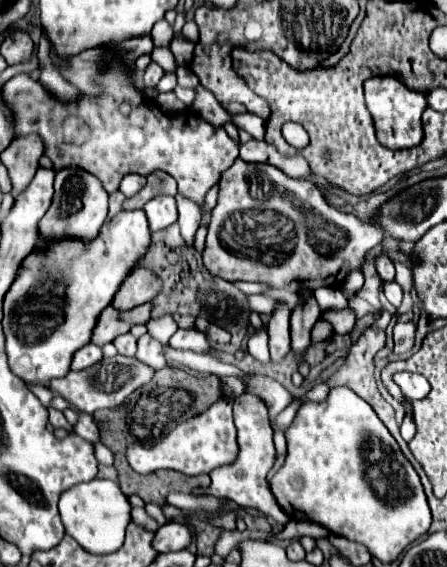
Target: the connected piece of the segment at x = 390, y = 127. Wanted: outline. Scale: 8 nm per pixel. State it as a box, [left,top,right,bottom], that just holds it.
[364,76,426,150]

